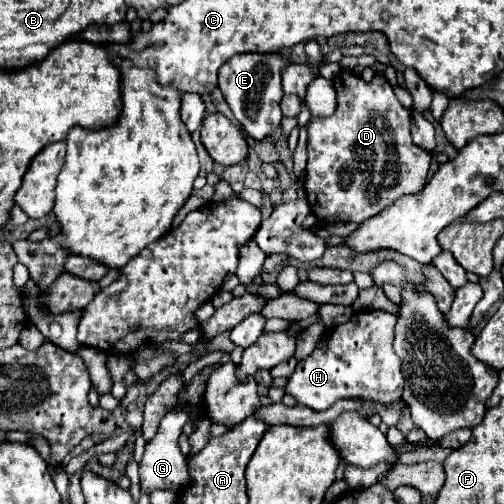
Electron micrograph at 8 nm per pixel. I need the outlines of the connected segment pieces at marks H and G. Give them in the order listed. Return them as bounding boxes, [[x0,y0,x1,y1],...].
[[284,311,404,411],[138,413,190,495]]

